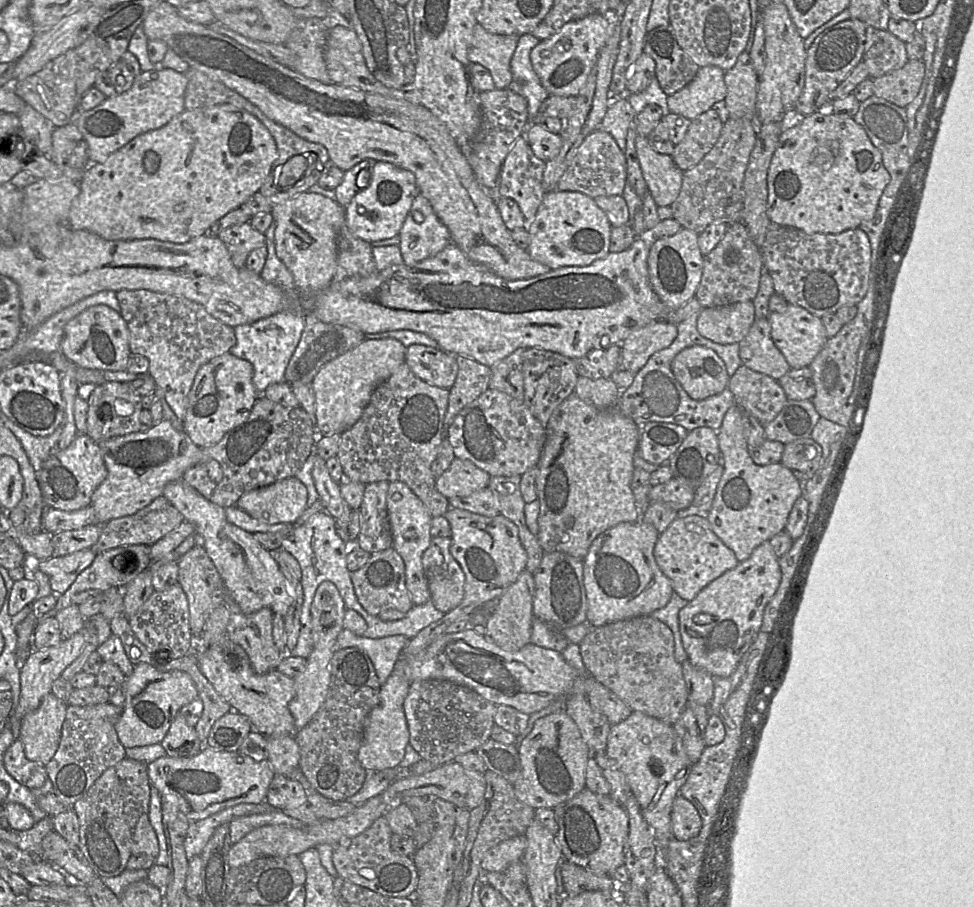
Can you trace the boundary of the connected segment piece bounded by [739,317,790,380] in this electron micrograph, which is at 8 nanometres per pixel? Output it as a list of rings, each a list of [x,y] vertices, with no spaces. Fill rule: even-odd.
[[[768,317],[755,319],[749,333],[739,345],[742,365],[756,372],[779,380],[790,369],[784,355],[773,342]]]

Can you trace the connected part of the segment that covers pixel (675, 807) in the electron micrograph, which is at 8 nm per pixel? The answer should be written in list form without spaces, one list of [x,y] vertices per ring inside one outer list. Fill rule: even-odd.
[[[678,794],[674,799],[670,813],[671,836],[686,841],[697,835],[701,828],[701,817],[695,806]]]

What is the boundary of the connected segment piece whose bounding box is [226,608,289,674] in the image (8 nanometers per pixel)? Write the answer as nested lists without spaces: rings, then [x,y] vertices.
[[[262,608],[251,614],[234,612],[227,626],[226,636],[234,643],[240,645],[247,653],[255,673],[265,674],[276,669],[278,664],[287,656],[285,649],[280,649],[273,640],[273,623],[276,614],[269,608]]]

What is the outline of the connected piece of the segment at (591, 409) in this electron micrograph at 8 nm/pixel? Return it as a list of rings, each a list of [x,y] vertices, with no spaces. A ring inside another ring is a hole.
[[[575,394],[555,408],[546,426],[546,441],[537,464],[535,480],[539,501],[537,539],[544,553],[560,551],[583,559],[593,540],[601,533],[621,522],[640,519],[631,484],[640,428],[633,419],[624,416],[616,408],[599,410]]]

